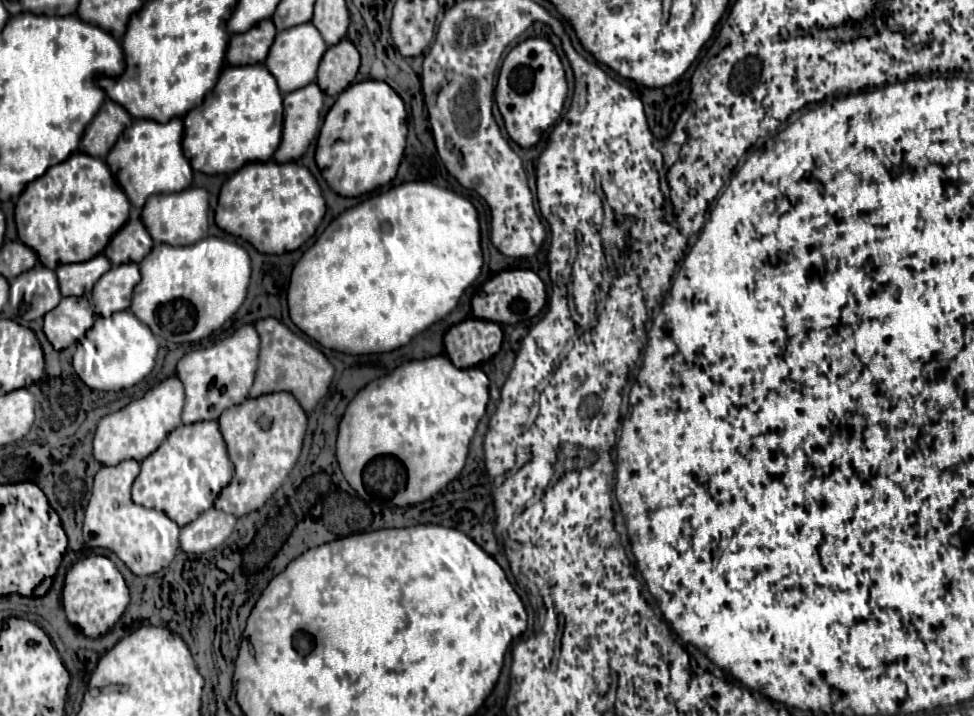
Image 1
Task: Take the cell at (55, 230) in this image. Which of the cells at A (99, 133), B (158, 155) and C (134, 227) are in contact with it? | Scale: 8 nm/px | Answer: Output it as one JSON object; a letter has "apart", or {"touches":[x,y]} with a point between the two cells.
{"A":{"touches":[90,155]},"B":{"touches":[118,184]},"C":{"touches":[117,230]}}

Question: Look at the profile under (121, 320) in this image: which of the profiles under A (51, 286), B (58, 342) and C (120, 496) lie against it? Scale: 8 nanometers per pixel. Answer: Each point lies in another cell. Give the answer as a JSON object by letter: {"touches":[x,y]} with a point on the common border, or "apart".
{"A":"apart","B":{"touches":[87,330]},"C":"apart"}

